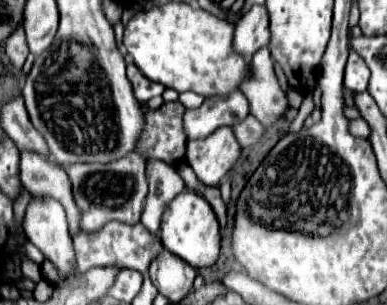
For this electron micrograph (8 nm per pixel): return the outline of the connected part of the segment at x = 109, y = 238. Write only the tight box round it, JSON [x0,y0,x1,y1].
[74,222,162,274]

